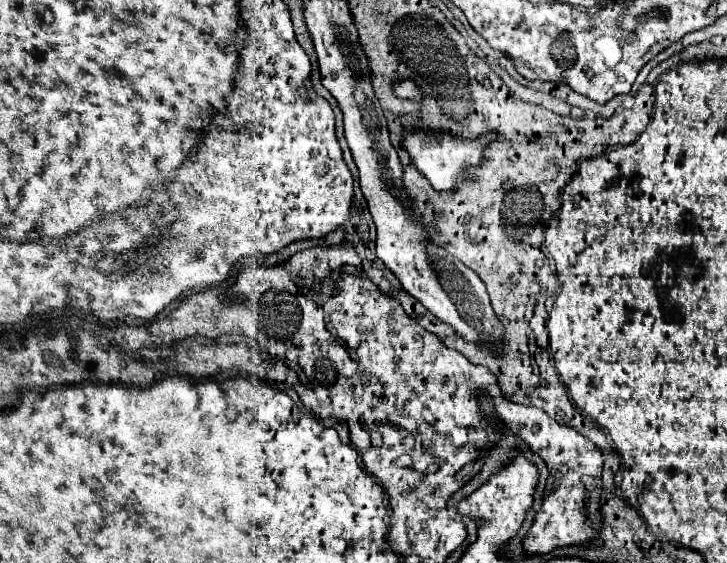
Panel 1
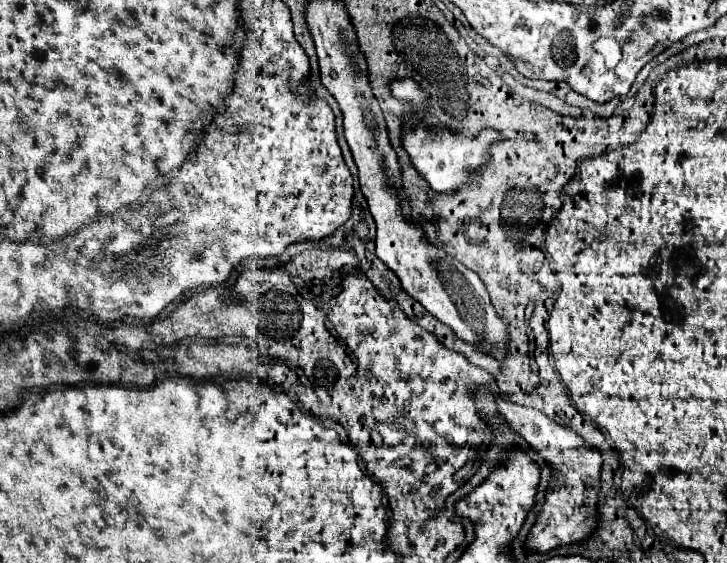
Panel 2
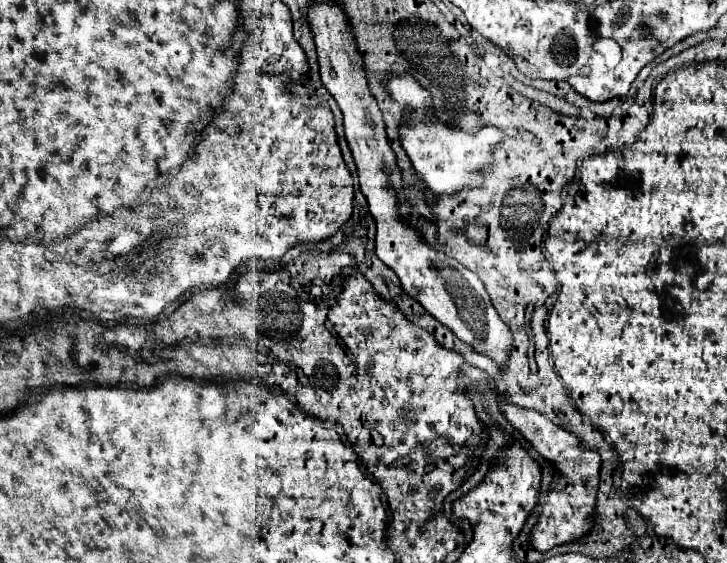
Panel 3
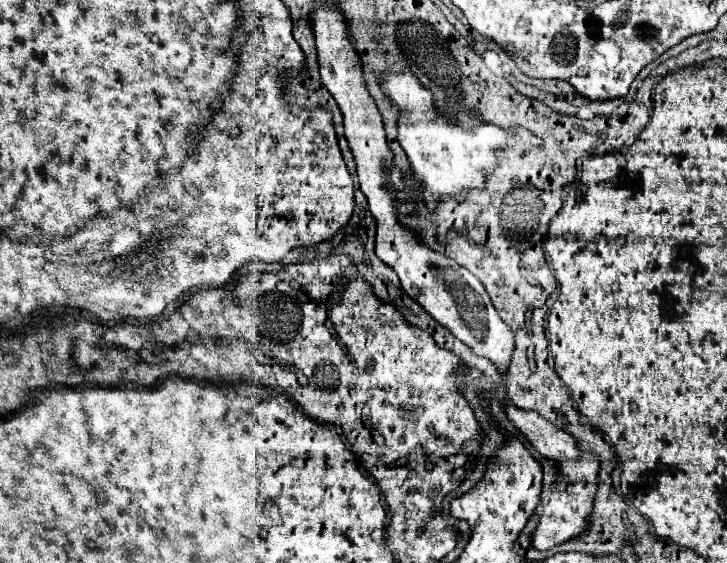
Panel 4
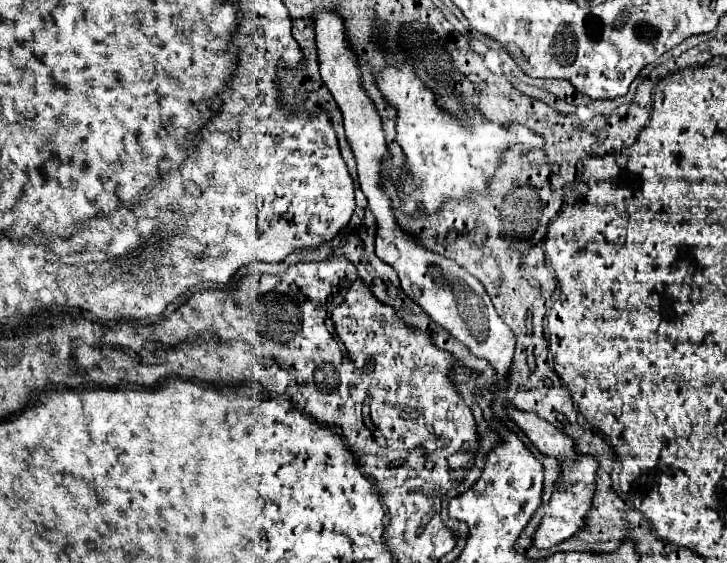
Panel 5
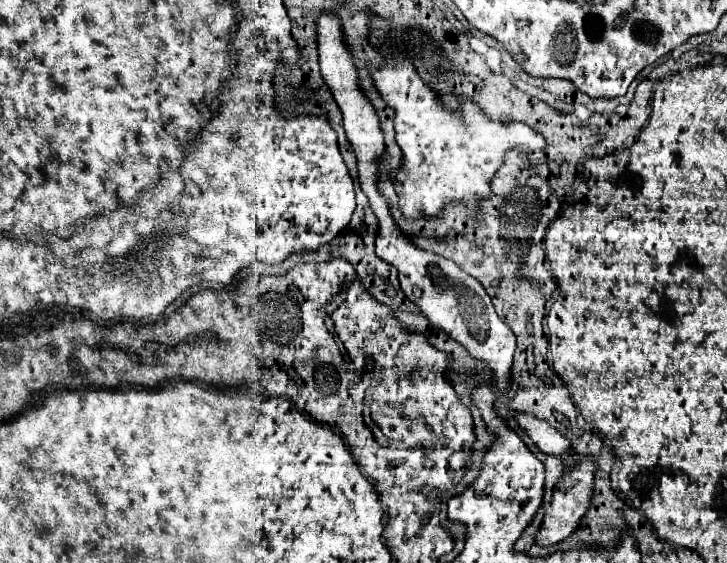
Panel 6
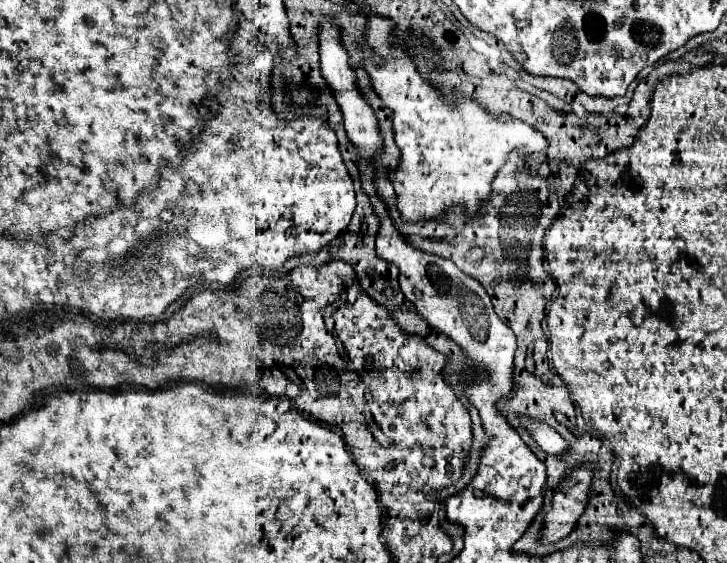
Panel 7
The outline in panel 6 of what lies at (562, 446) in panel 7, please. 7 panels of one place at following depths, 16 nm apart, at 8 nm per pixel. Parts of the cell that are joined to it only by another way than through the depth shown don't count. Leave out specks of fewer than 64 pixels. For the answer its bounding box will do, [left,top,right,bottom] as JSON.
[516,414,570,456]

